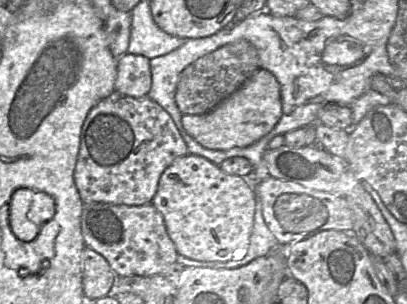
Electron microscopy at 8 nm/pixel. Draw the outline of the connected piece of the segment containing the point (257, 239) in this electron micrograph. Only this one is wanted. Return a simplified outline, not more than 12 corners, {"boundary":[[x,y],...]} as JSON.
{"boundary":[[256,198],[254,226],[247,253],[226,263],[204,263],[179,255],[177,263],[189,269],[235,269],[268,256],[279,245],[264,221]]}

